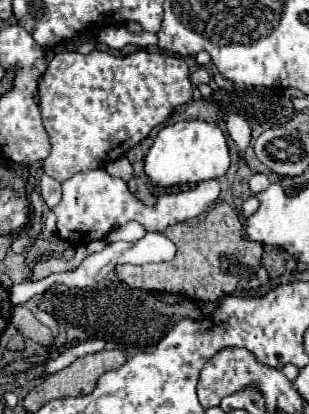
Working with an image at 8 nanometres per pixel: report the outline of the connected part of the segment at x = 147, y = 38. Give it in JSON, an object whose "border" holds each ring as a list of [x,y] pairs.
{"border":[[[142,31],[142,33],[138,33],[138,35],[134,35],[134,37],[132,37],[132,43],[134,43],[134,45],[138,45],[138,47],[148,47],[148,45],[158,45],[158,35]]]}

